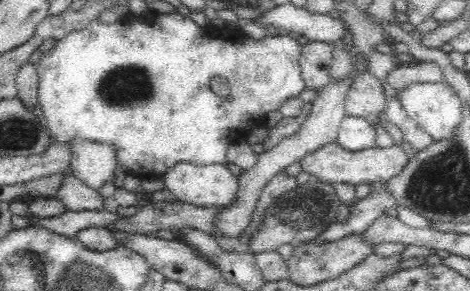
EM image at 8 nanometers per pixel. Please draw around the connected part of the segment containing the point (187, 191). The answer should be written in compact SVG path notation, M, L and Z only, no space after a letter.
M180 162L167 169L161 178L165 189L171 191L171 195L178 201L202 207L228 207L236 199L239 190L238 178L228 170L226 163L197 166L188 162Z

